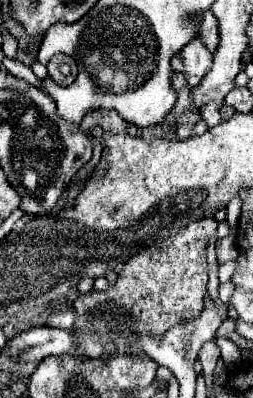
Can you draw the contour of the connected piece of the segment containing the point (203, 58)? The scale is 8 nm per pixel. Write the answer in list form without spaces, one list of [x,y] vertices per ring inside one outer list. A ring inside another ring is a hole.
[[[194,38],[190,44],[186,44],[186,48],[182,48],[180,56],[184,62],[184,76],[188,80],[188,86],[194,88],[204,78],[204,74],[210,70],[212,54],[206,50],[202,40]]]

